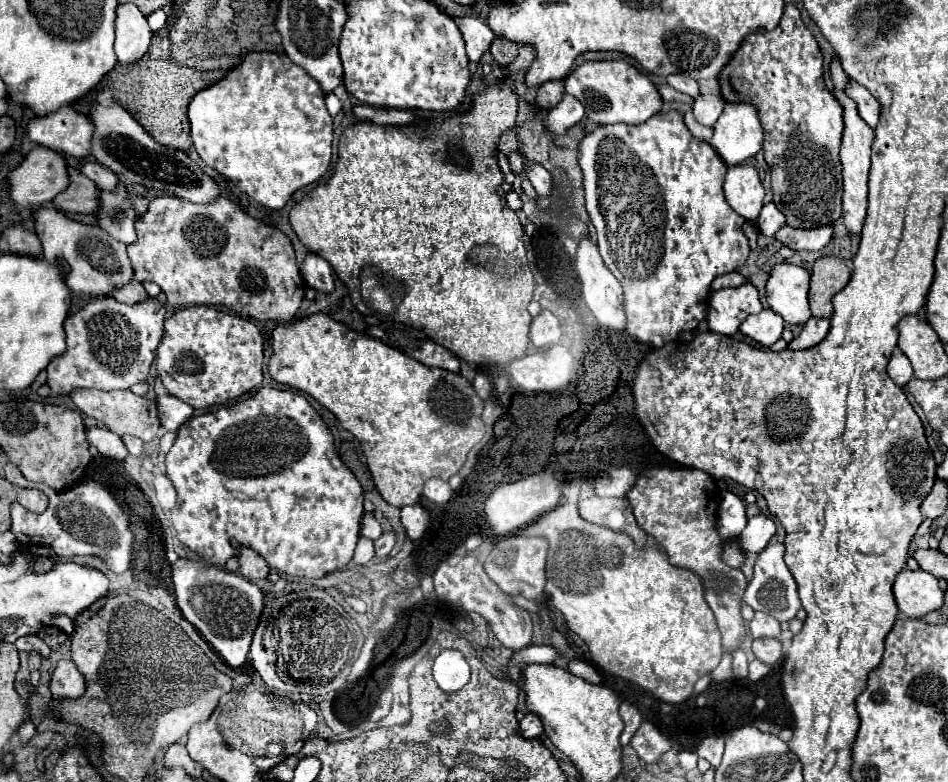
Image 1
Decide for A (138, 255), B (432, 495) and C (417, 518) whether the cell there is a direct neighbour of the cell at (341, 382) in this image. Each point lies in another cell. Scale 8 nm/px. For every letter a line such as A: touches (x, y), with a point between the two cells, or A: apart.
A: touches (289, 321)
B: touches (435, 477)
C: touches (409, 505)

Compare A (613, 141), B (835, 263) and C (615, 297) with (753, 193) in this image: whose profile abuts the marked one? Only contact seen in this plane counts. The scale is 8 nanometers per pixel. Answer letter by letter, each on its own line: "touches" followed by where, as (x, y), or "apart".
A: touches (725, 197)
B: apart
C: apart

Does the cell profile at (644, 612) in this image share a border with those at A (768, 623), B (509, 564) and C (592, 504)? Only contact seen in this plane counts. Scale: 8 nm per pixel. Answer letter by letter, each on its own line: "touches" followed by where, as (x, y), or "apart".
A: apart
B: touches (546, 556)
C: touches (625, 534)

